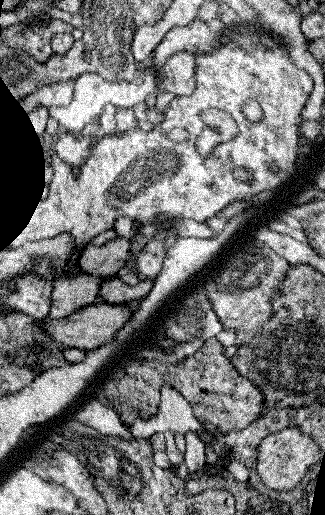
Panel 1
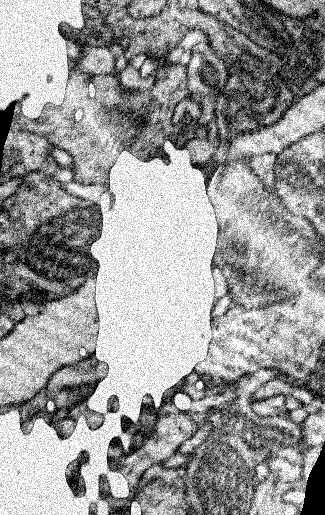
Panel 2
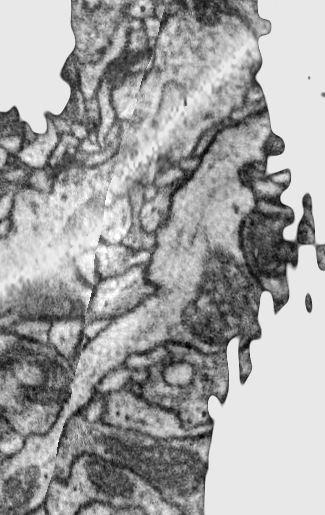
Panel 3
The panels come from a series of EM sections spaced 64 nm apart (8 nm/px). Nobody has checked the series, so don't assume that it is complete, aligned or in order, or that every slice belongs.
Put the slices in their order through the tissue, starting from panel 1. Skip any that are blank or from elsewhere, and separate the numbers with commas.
1, 3, 2

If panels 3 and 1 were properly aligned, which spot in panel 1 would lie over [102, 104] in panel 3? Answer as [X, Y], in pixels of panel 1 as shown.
[155, 71]

